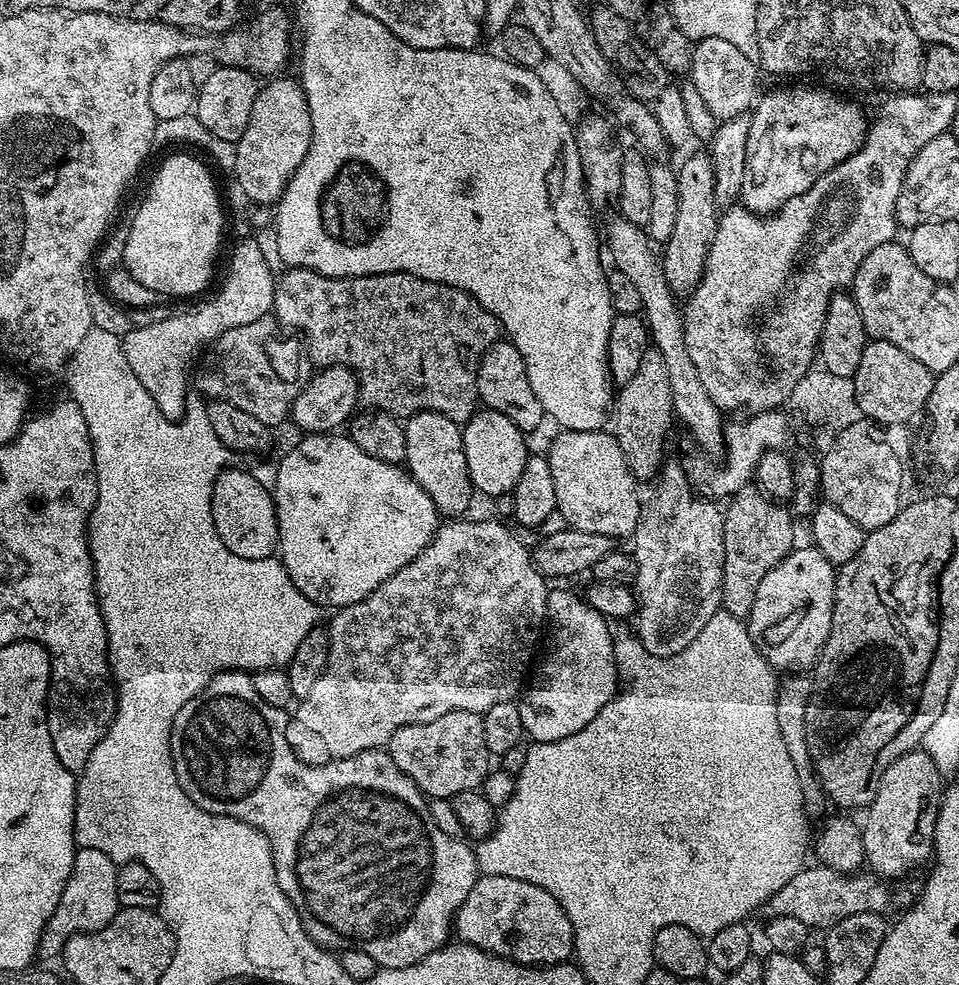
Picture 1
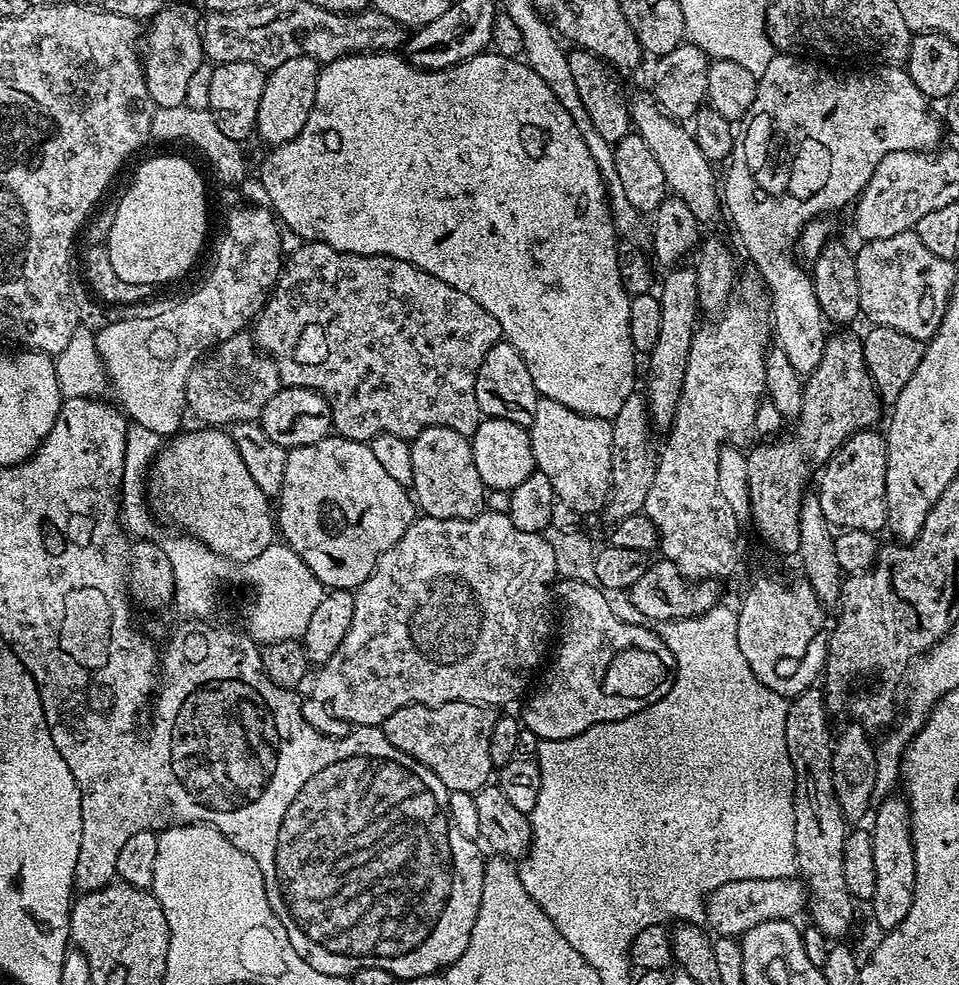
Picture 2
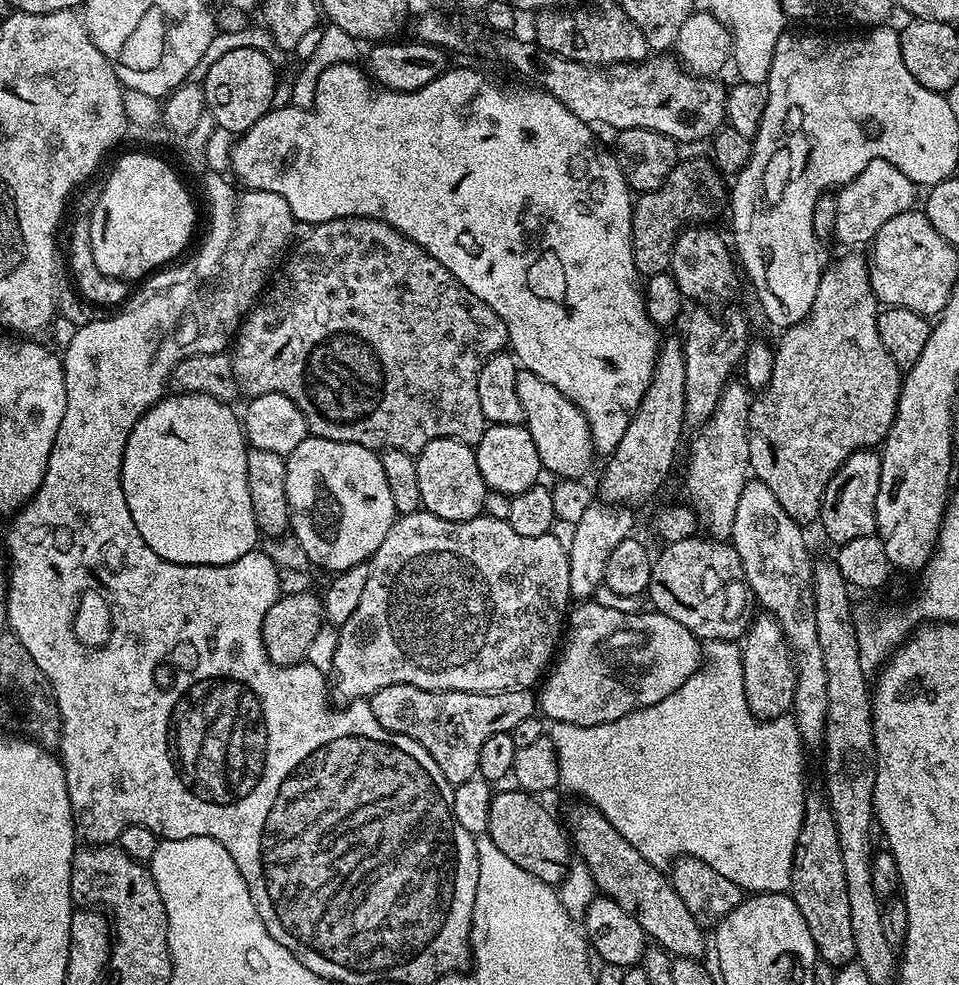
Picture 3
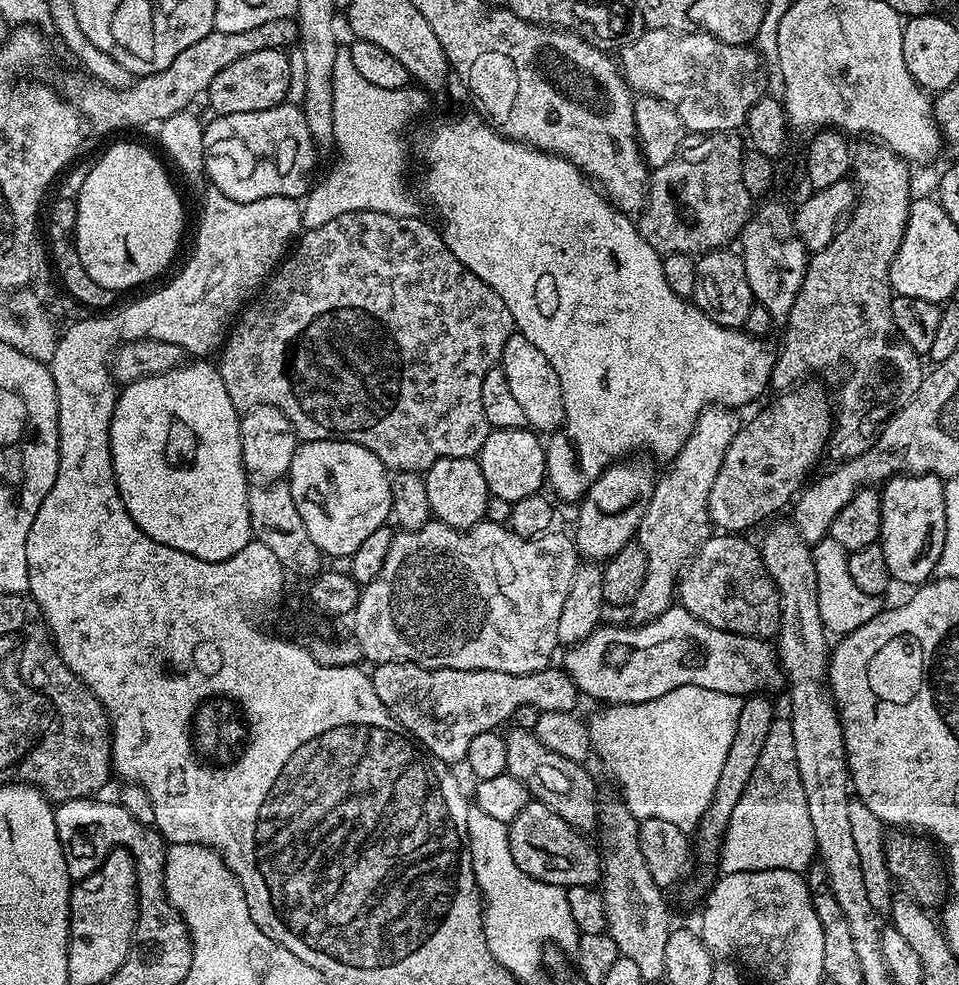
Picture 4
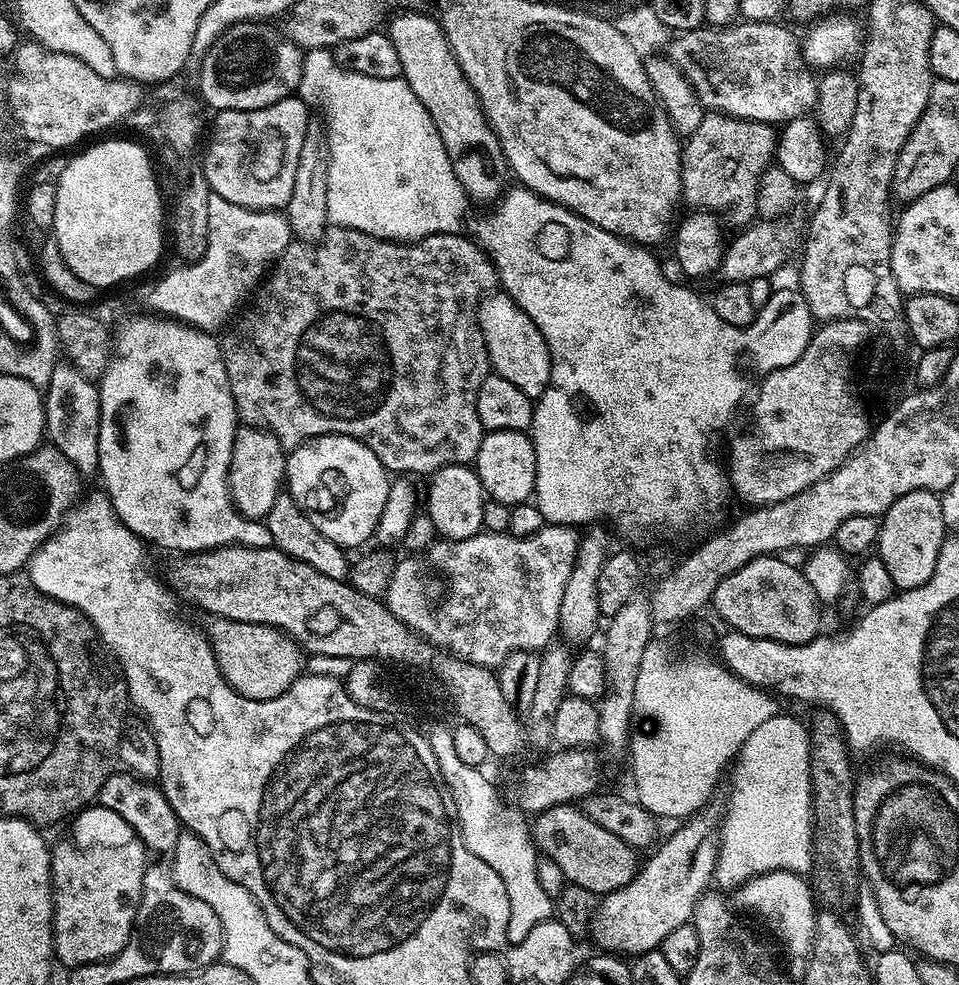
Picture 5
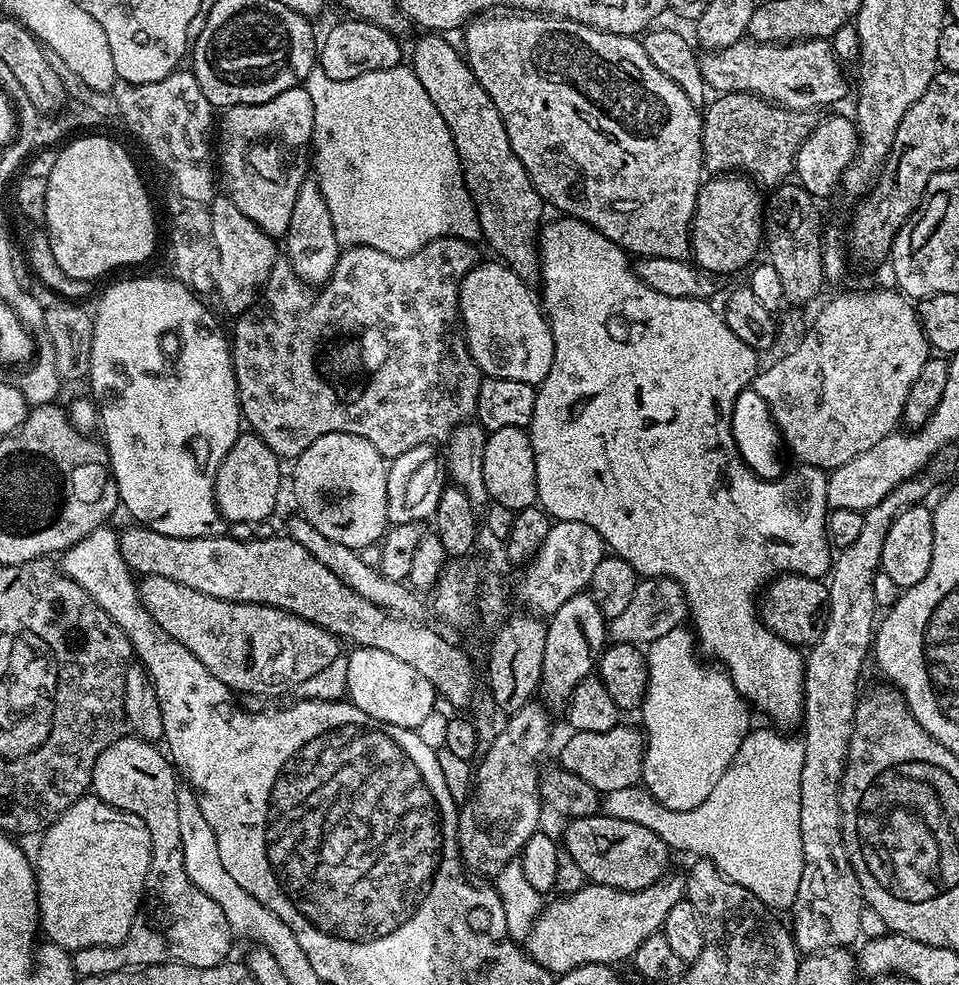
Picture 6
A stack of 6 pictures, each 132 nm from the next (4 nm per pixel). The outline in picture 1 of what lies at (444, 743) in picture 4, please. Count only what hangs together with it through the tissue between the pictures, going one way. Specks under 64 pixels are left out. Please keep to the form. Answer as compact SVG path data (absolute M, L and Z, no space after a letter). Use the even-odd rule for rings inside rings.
M454 710L450 714L442 714L442 718L434 718L434 722L402 726L388 739L386 750L394 766L405 772L418 785L425 797L437 800L448 800L463 792L479 789L490 771L490 757L486 750L486 742L482 738L482 715L470 710Z

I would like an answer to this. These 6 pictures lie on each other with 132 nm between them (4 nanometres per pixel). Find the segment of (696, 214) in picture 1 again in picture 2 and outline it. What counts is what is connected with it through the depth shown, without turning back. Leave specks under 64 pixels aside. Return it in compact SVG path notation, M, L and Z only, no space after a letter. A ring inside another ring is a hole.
M677 266L667 273L668 276L660 284L658 295L662 306L662 323L658 333L658 343L652 352L647 353L648 360L648 392L646 399L648 402L648 415L652 421L652 427L656 430L667 430L671 428L676 413L676 403L682 394L682 382L686 378L686 362L690 358L690 346L698 327L698 319L701 315L700 303L698 302L698 278L696 277L695 267Z

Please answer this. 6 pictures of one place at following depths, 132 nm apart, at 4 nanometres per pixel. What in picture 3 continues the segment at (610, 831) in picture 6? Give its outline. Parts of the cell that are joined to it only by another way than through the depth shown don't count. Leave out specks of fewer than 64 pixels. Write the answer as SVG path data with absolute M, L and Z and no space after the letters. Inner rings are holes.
M511 790L512 792L497 791L490 802L490 822L488 835L522 870L534 874L542 882L553 886L559 885L568 874L570 859L570 844L566 839L566 832L560 829L560 824L539 804L537 797L531 792Z

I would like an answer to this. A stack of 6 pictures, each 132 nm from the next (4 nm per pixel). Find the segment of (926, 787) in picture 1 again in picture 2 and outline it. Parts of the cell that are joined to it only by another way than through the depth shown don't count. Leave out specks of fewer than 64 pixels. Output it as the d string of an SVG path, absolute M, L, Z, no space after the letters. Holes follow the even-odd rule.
M900 794L888 796L880 806L874 809L871 820L875 885L874 898L870 901L870 908L872 908L870 916L878 922L878 926L891 930L899 926L902 918L906 918L906 914L910 914L910 906L914 902L916 867L907 799Z

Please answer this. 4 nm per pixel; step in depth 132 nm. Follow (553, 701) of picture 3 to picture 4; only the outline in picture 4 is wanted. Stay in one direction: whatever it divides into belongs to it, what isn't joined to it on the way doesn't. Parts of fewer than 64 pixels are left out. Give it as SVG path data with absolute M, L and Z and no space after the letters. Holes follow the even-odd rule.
M673 606L653 620L637 623L636 628L607 628L601 626L582 642L571 645L562 661L562 667L572 681L572 687L581 697L601 700L601 705L641 704L662 694L670 694L678 686L702 686L706 690L718 690L718 694L730 694L747 698L753 694L772 694L775 688L783 689L786 673L780 666L778 652L767 639L755 636L739 636L712 624L694 618L686 609Z

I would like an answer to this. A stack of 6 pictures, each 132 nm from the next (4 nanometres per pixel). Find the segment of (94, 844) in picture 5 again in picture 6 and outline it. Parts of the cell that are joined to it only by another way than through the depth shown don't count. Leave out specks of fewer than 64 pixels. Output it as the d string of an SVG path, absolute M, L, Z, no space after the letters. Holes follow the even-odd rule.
M85 794L74 806L70 806L48 828L44 829L39 837L40 849L34 852L34 867L36 869L36 897L40 907L40 928L49 941L57 944L59 948L67 948L69 952L77 952L83 948L101 948L102 946L114 946L120 944L130 934L130 926L134 922L136 913L139 912L142 901L146 896L144 883L150 870L150 858L152 857L152 843L150 842L150 830L138 818L129 812L118 810L106 802L102 802L94 794Z

